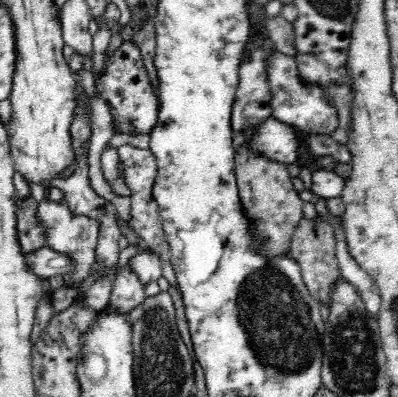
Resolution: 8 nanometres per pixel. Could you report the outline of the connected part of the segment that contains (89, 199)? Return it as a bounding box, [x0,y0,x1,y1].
[40,158,108,215]

